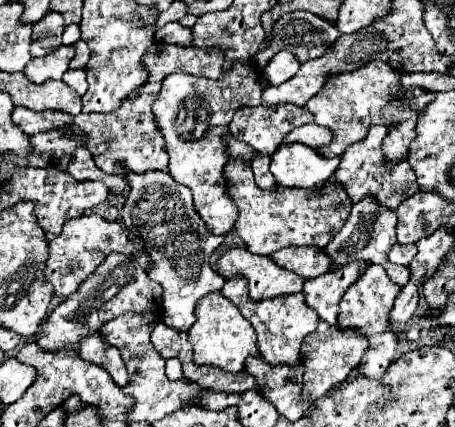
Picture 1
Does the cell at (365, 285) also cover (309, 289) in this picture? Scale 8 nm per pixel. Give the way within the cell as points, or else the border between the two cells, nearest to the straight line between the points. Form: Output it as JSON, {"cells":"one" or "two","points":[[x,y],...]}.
{"cells":"two","points":[[337,326],[339,303],[346,290],[367,270],[368,264]]}

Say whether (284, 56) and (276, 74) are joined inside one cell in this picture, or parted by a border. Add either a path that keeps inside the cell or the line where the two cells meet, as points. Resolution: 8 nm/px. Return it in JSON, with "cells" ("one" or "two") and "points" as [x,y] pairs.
{"cells":"one","points":[[281,65]]}

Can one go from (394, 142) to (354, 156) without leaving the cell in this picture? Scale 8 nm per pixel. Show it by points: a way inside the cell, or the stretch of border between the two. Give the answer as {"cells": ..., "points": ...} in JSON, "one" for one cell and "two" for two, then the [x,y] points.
{"cells":"two","points":[[341,156],[350,146],[367,138],[370,126],[380,125],[391,128],[381,145],[385,163],[393,168],[395,165],[408,160]]}

